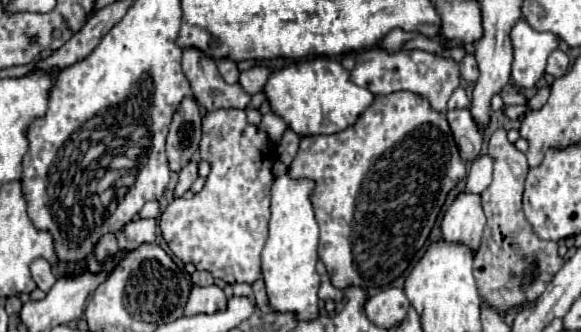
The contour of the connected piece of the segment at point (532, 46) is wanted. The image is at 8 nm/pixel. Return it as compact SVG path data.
M521 18L511 30L511 42L515 52L511 78L521 88L533 88L545 74L549 54L559 48L559 38L551 32L533 30Z

